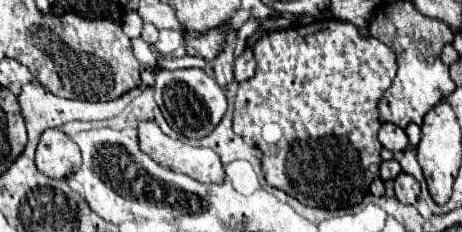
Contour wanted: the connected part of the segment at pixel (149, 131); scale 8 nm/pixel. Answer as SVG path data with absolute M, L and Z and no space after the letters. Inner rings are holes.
M151 120L141 122L137 126L137 132L139 132L139 148L147 156L151 156L155 162L159 162L161 166L167 166L167 168L171 168L175 172L187 174L187 176L191 176L191 178L195 178L199 182L215 182L215 184L223 182L223 176L225 176L223 164L221 164L219 156L211 148L195 148L195 146L189 146L189 144L185 144L181 140L173 140L167 134L163 134L161 128Z

